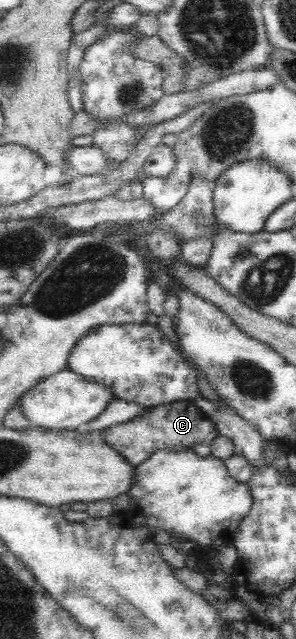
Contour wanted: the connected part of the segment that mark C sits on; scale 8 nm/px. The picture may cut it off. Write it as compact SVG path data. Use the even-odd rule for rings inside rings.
M192 400L174 401L146 408L140 417L134 416L130 421L114 424L112 427L101 430L102 439L134 468L148 461L150 455L154 455L155 451L160 451L162 448L183 450L194 447L196 443L213 447L217 435L214 422L210 421Z

